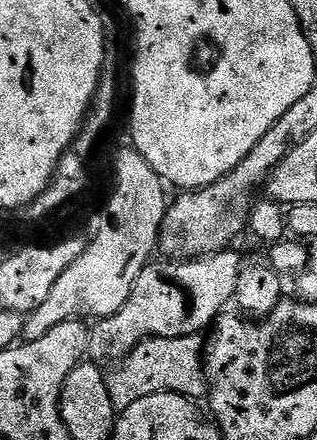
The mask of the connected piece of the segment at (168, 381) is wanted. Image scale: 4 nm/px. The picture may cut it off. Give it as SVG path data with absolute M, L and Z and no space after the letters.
M197 335L175 339L145 338L137 344L130 357L108 374L109 394L114 410L131 407L131 403L139 403L139 399L156 393L178 393L190 399L204 398L207 393L203 364L205 346L206 342Z

